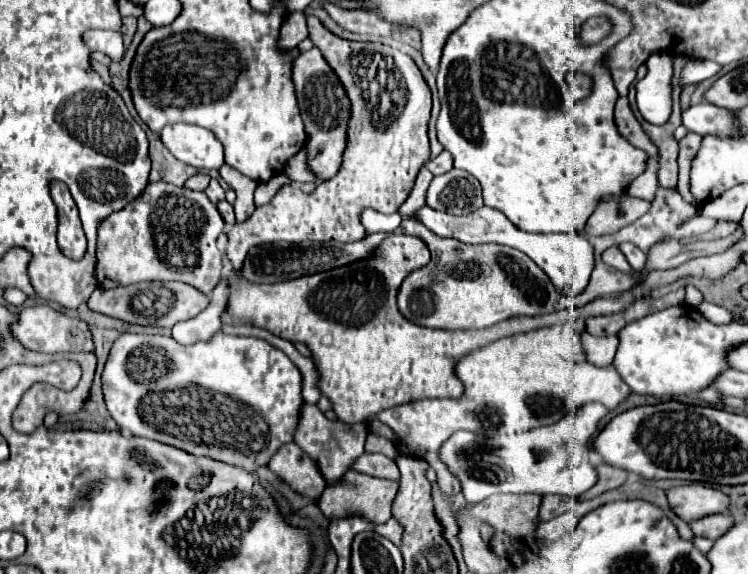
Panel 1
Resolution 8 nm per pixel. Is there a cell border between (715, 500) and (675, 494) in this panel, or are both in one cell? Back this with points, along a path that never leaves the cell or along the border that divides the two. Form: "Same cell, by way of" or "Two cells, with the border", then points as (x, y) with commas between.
Same cell, by way of (695, 500)

